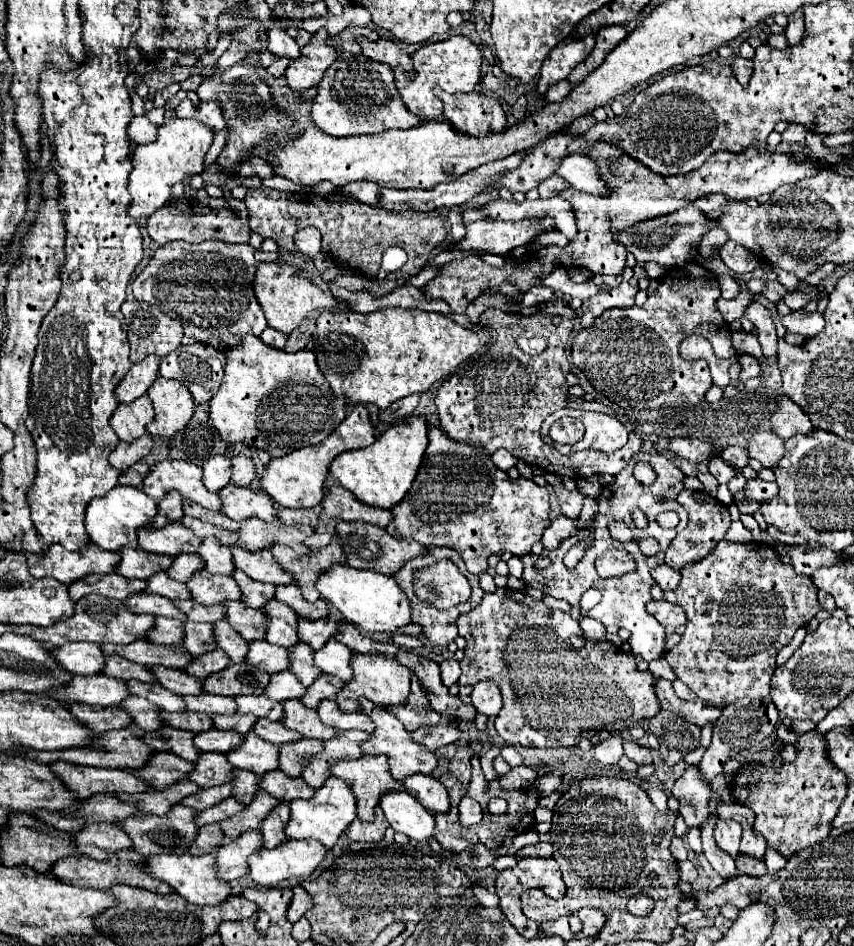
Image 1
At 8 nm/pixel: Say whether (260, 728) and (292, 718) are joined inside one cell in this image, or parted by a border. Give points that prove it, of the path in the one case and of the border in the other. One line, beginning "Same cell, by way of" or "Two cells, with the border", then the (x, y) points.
Two cells, with the border (281, 722), (285, 727), (287, 727), (287, 729), (298, 731), (298, 734), (304, 735), (304, 738)

